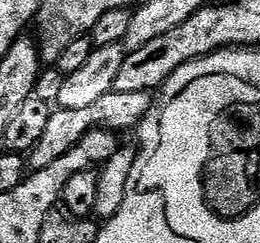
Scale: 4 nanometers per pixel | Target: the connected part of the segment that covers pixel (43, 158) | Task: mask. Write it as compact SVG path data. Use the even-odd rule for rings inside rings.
M113 90L109 94L97 98L97 102L82 107L81 110L56 107L51 113L48 124L45 125L45 130L41 133L37 146L31 148L25 163L31 172L45 170L50 164L57 162L57 158L61 158L61 154L73 150L73 146L77 146L79 139L95 128L109 128L116 134L124 134L123 132L129 131L130 128L131 131L138 129L139 124L149 114L152 107L152 93L141 90L125 94Z

